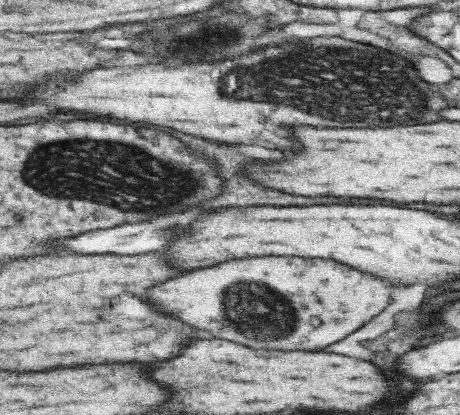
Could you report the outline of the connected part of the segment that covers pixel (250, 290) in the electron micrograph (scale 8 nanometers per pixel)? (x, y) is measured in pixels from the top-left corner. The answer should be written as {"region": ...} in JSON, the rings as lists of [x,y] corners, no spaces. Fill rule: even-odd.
{"region":[[[261,256],[228,260],[213,266],[192,269],[175,275],[148,292],[151,305],[159,311],[176,316],[195,328],[207,330],[217,338],[245,344],[255,350],[321,350],[379,314],[392,298],[390,292],[401,286],[386,283],[369,273],[357,272],[333,260],[309,260],[298,256]]]}

